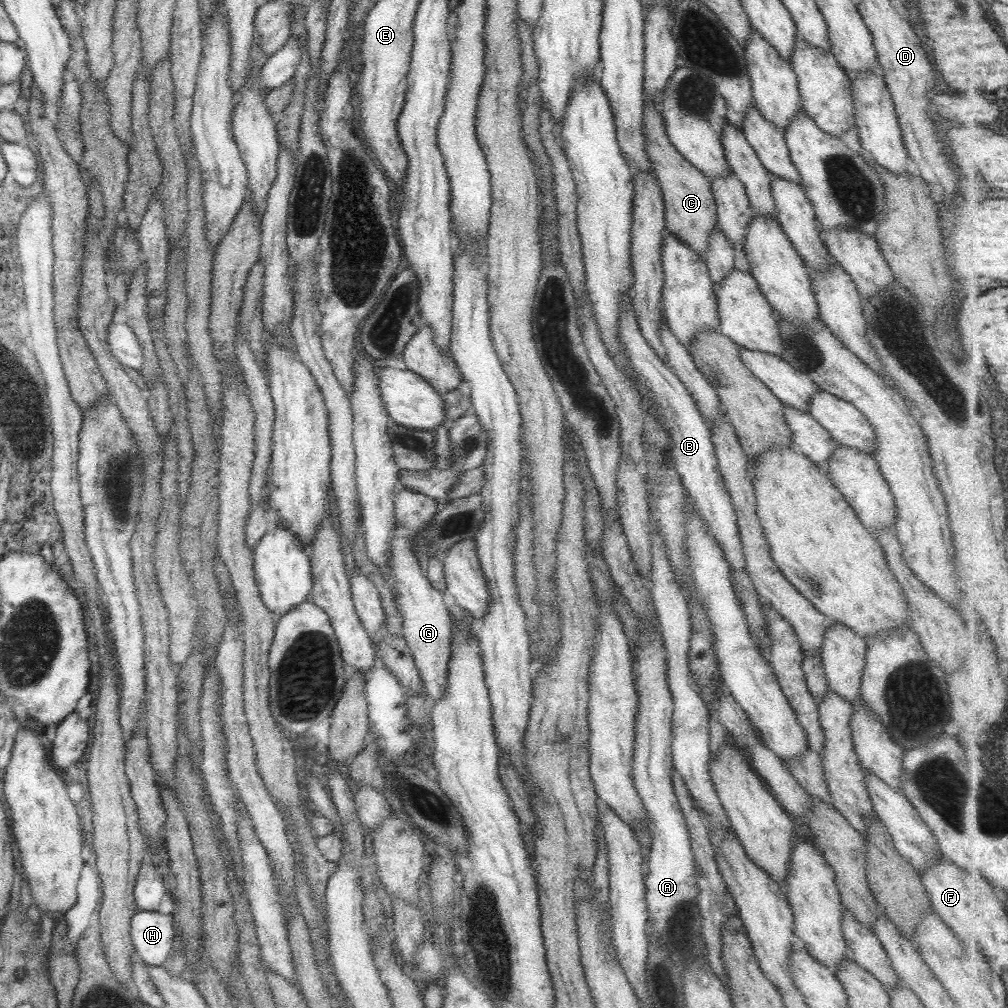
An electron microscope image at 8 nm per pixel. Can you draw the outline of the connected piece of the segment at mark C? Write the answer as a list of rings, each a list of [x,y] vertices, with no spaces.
[[[644,94],[642,102],[641,132],[646,159],[652,168],[652,175],[662,194],[664,204],[664,231],[681,239],[698,255],[708,243],[708,234],[716,228],[715,203],[708,178],[689,164],[668,141],[660,109]]]

